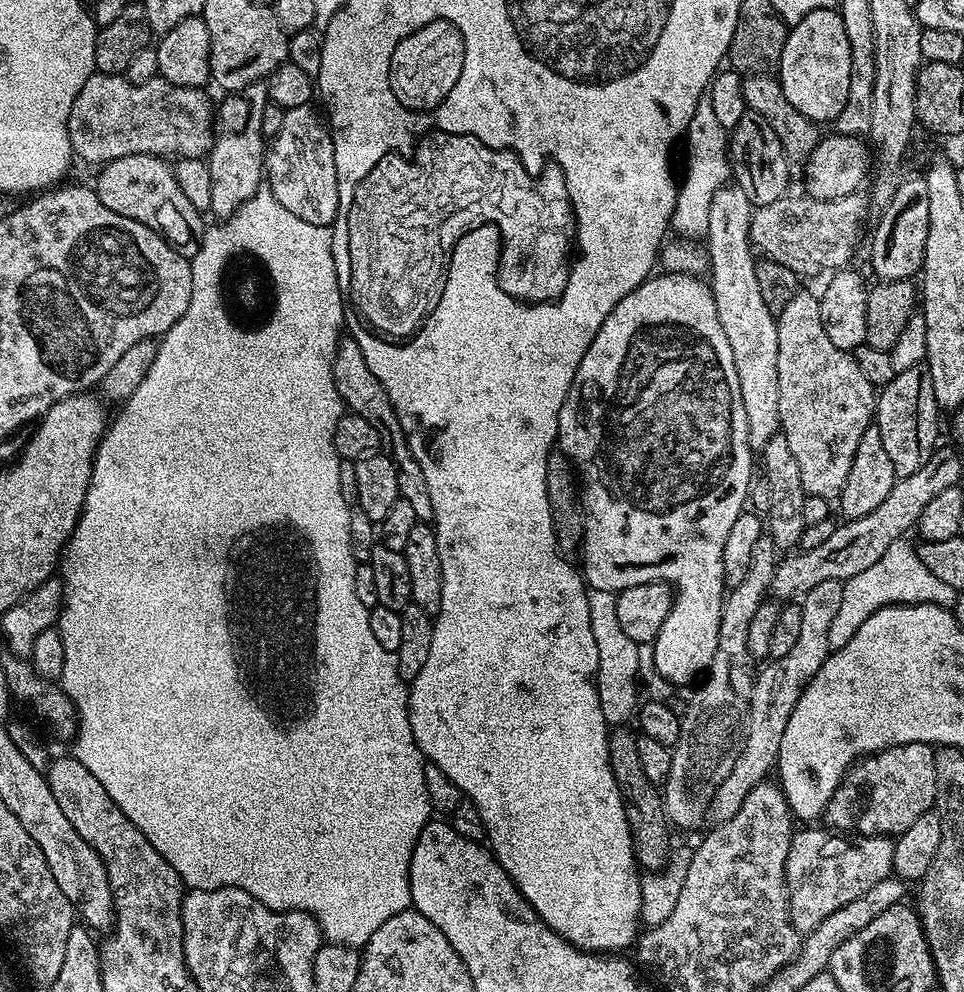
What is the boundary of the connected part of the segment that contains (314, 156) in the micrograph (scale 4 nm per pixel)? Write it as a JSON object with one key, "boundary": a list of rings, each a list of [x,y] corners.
{"boundary":[[[298,106],[297,108],[289,108],[285,111],[282,118],[282,130],[276,136],[271,137],[270,143],[267,145],[264,154],[264,171],[266,173],[266,187],[272,191],[274,198],[278,198],[278,202],[282,206],[286,206],[286,210],[290,210],[290,214],[294,214],[294,218],[302,218],[302,222],[310,222],[314,226],[326,228],[336,223],[336,215],[338,214],[338,174],[334,170],[334,142],[332,141],[332,133],[325,117],[319,111],[316,113],[314,109],[315,107],[312,106]]]}

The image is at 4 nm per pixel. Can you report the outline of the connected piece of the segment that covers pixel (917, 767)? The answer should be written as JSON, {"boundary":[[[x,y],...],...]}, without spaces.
{"boundary":[[[899,744],[896,748],[887,748],[876,753],[875,756],[866,756],[856,761],[843,780],[840,781],[840,788],[834,794],[834,798],[828,803],[828,808],[824,811],[822,820],[829,829],[835,830],[840,834],[859,834],[862,836],[886,836],[889,838],[898,838],[910,826],[914,826],[914,822],[918,822],[918,818],[922,818],[922,814],[926,814],[935,805],[936,802],[936,752],[931,744]]]}

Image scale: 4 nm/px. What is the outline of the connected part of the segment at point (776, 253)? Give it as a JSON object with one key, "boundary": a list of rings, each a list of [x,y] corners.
{"boundary":[[[787,194],[753,211],[750,234],[755,251],[769,260],[782,262],[782,266],[794,270],[800,278],[843,269],[860,240],[863,198],[860,194],[853,194],[833,200],[816,200],[807,194],[799,195]]]}

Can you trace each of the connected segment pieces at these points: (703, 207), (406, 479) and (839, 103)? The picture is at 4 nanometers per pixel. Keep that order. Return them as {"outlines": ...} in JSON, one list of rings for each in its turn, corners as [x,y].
{"outlines":[[[[706,98],[698,102],[694,118],[686,133],[688,140],[688,165],[684,168],[684,181],[681,179],[676,194],[676,205],[672,211],[670,225],[673,233],[684,238],[700,238],[707,233],[710,218],[710,204],[718,189],[729,183],[732,161],[729,159],[729,133],[714,115],[714,106]]],[[[350,338],[341,339],[336,347],[336,357],[332,363],[334,386],[338,386],[338,394],[344,399],[345,409],[349,413],[366,418],[374,430],[378,430],[381,441],[386,445],[386,454],[394,462],[398,474],[398,490],[400,499],[410,502],[417,521],[431,522],[434,518],[434,506],[430,502],[430,486],[426,486],[426,478],[422,475],[422,466],[414,458],[408,445],[406,434],[398,422],[398,414],[378,378],[374,378],[370,366],[366,366],[366,358],[362,354],[362,346]]],[[[835,7],[822,10],[810,10],[802,22],[791,25],[788,29],[786,46],[782,46],[782,58],[778,69],[778,79],[786,98],[806,118],[817,122],[834,122],[838,114],[846,106],[846,98],[850,98],[850,38],[846,38],[846,26],[842,26],[842,18]]]]}

